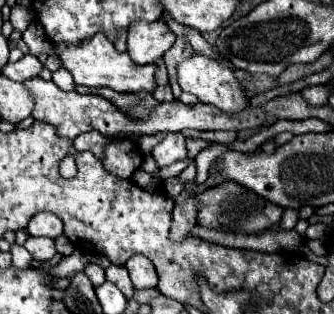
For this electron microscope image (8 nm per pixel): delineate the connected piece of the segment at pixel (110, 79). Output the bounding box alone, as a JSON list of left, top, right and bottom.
[53,34,155,92]

